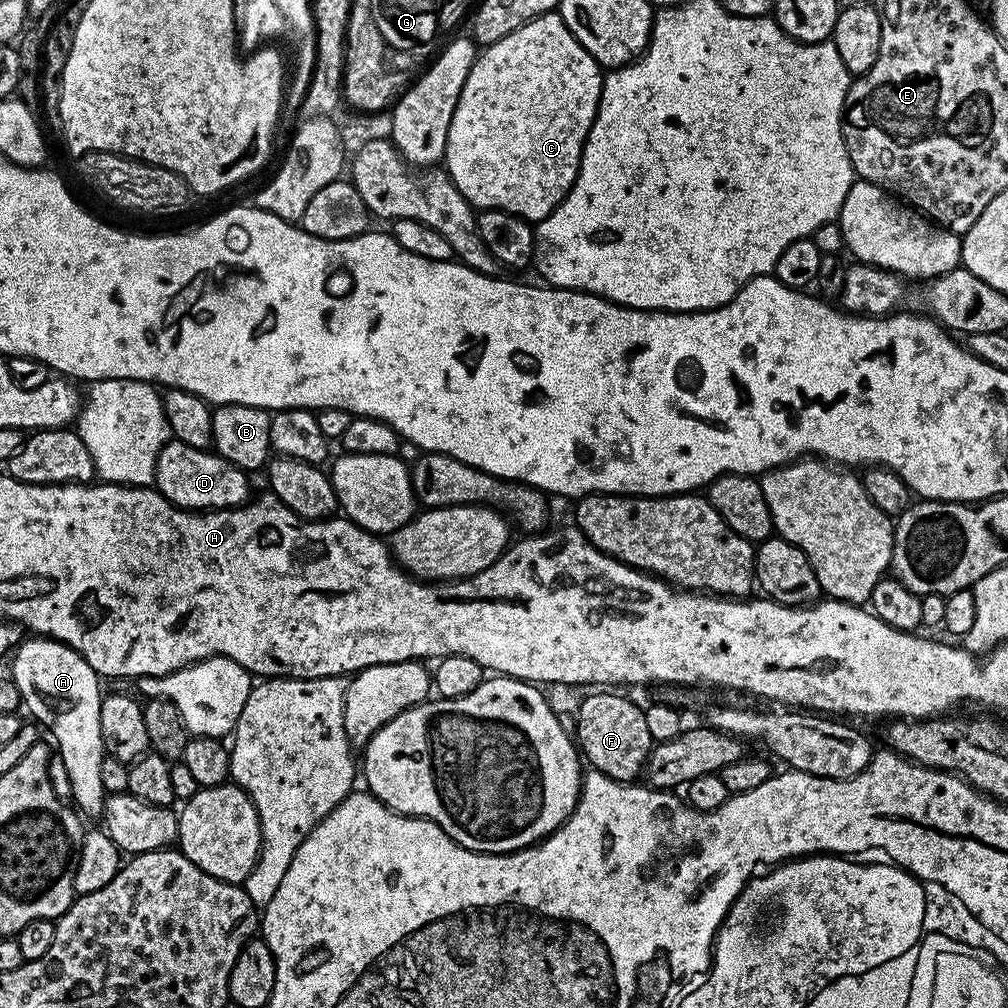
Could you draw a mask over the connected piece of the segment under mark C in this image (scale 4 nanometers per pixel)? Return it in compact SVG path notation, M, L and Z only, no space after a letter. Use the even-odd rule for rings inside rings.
M559 11L542 14L538 18L526 22L518 30L514 30L514 34L506 34L506 38L487 45L477 55L474 66L466 78L466 86L462 86L462 94L458 98L458 106L454 106L454 118L450 118L448 141L446 142L446 150L442 161L448 177L454 182L454 186L458 186L462 198L466 198L473 209L476 210L493 208L494 210L502 210L503 212L520 216L529 222L544 220L564 201L564 196L571 190L572 183L576 181L576 176L580 172L582 150L584 149L590 126L596 117L600 91L603 85L604 76L600 65L574 38L574 34L570 34L570 30L564 25L564 20L560 16Z

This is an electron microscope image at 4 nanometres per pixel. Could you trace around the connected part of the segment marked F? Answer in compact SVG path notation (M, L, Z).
M596 690L593 696L588 696L580 704L576 712L576 732L574 728L574 740L582 753L583 759L588 760L593 769L609 776L611 780L617 780L619 784L626 784L637 779L644 771L644 765L648 762L648 753L654 747L653 738L646 727L646 714L641 705L634 701L619 696L616 690Z

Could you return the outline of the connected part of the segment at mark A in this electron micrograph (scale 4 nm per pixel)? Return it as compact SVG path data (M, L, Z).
M33 635L21 640L11 660L10 679L18 686L23 707L28 707L29 714L38 723L45 724L56 739L55 751L62 762L66 762L66 774L70 774L75 807L85 817L99 817L106 799L102 786L102 762L106 751L99 722L101 677L96 675L82 654L62 642L49 640L47 636Z

